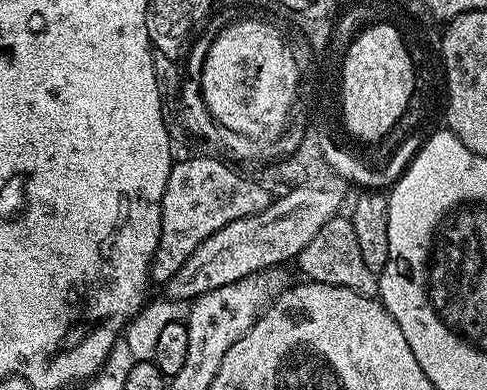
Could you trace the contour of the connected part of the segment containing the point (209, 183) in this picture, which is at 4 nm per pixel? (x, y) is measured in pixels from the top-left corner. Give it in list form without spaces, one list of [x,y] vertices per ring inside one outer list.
[[[214,155],[186,157],[183,161],[175,160],[170,166],[168,183],[162,200],[162,226],[160,227],[160,243],[154,252],[150,264],[150,275],[155,282],[165,283],[220,227],[230,221],[244,219],[253,213],[264,211],[270,206],[272,193],[265,184],[249,181],[241,177],[234,169],[225,165],[225,160]]]

